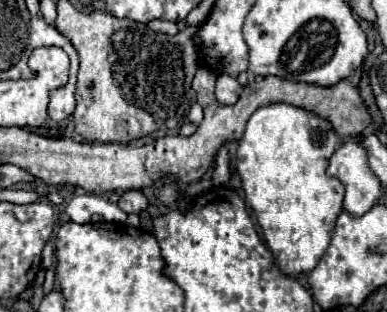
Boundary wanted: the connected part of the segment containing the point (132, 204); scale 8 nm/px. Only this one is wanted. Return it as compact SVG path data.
M129 190L121 196L117 206L127 214L139 214L143 208L147 208L147 198L139 190Z

